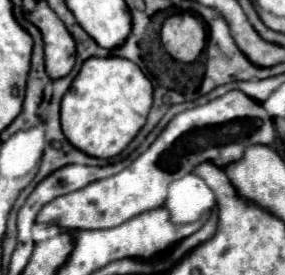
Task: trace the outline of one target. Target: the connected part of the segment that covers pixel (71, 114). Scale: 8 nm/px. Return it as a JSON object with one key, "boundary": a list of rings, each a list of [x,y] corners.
{"boundary":[[[119,56],[89,58],[81,66],[61,102],[65,138],[81,152],[95,158],[117,156],[143,128],[153,102],[153,86],[137,64]]]}

